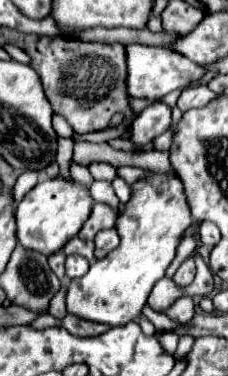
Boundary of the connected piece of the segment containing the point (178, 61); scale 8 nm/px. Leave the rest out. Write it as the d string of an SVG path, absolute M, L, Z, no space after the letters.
M127 44L125 50L127 50L127 96L129 98L159 100L171 90L185 88L189 86L189 82L195 82L203 76L203 68L199 64L167 48L147 46L147 44Z

